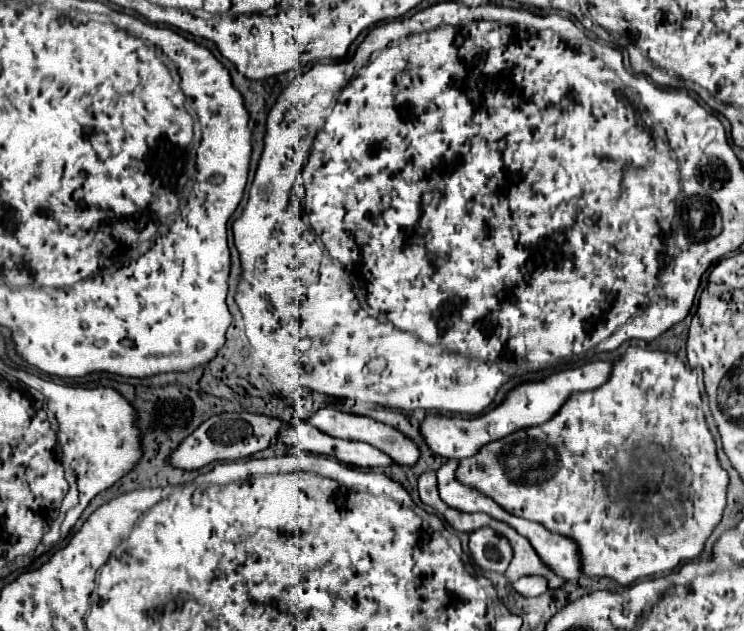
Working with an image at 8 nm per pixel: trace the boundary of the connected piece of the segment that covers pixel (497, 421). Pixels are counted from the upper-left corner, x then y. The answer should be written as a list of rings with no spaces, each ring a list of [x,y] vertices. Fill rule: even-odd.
[[[602,360],[588,362],[580,368],[560,370],[542,380],[518,384],[516,388],[512,388],[506,394],[506,398],[502,400],[500,406],[492,408],[490,412],[486,412],[482,416],[474,416],[474,418],[454,418],[454,416],[442,416],[442,414],[424,416],[424,420],[420,422],[420,434],[426,442],[426,446],[440,456],[456,458],[456,460],[468,458],[468,456],[474,456],[474,452],[478,452],[478,448],[482,448],[484,444],[488,444],[492,440],[508,436],[520,428],[544,424],[560,410],[560,406],[568,400],[568,396],[572,392],[594,390],[600,384],[604,384],[608,380],[608,376],[610,376],[610,362],[602,362]]]

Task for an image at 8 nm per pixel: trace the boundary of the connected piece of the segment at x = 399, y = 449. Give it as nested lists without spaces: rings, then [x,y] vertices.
[[[328,406],[328,408],[320,408],[312,414],[306,416],[306,422],[318,426],[322,432],[330,434],[330,436],[336,436],[336,438],[346,438],[346,440],[358,440],[358,442],[366,442],[378,450],[382,450],[384,454],[388,454],[396,464],[406,464],[406,466],[412,466],[418,462],[420,458],[420,450],[418,446],[406,438],[402,432],[398,432],[396,428],[388,426],[388,424],[382,424],[378,420],[372,420],[368,416],[358,416],[358,414],[350,414],[350,412],[342,412],[334,406]]]

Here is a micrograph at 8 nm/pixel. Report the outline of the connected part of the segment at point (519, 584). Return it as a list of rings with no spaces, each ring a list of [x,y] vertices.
[[[524,576],[524,578],[516,580],[512,586],[524,598],[534,598],[534,596],[540,596],[540,594],[544,594],[548,590],[546,580],[540,578],[540,576]]]

